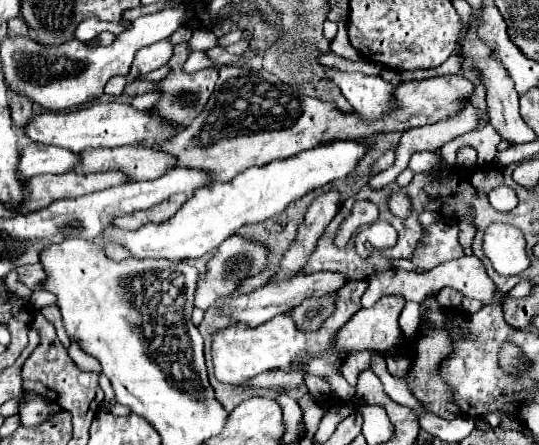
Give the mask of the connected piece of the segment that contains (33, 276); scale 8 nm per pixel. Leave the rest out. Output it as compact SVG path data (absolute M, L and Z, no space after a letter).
M39 263L27 265L27 267L17 267L17 273L19 273L19 279L27 287L35 287L35 283L39 283L43 279L43 267L39 267Z

